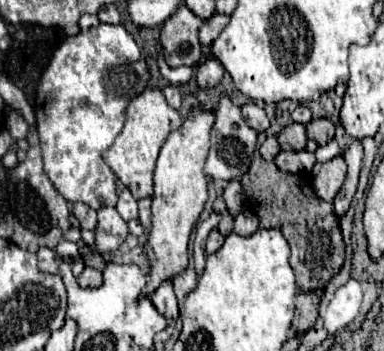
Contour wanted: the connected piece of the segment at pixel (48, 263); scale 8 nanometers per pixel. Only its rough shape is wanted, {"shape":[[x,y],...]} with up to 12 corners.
{"shape":[[54,249],[36,251],[40,271],[56,273],[58,255]]}

